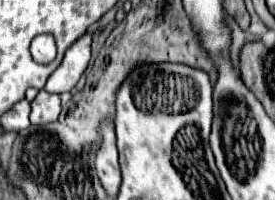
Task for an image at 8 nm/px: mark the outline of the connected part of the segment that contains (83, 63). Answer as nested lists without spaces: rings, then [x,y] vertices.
[[[91,32],[83,34],[77,42],[69,46],[63,62],[45,84],[47,92],[53,92],[53,94],[69,92],[77,84],[77,80],[83,76],[83,72],[87,70],[87,48],[91,46],[91,38],[93,38],[93,34],[91,36],[89,34]]]

